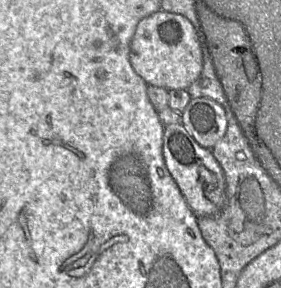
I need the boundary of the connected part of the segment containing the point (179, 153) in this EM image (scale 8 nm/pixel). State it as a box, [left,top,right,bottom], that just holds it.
[162,123,225,217]

